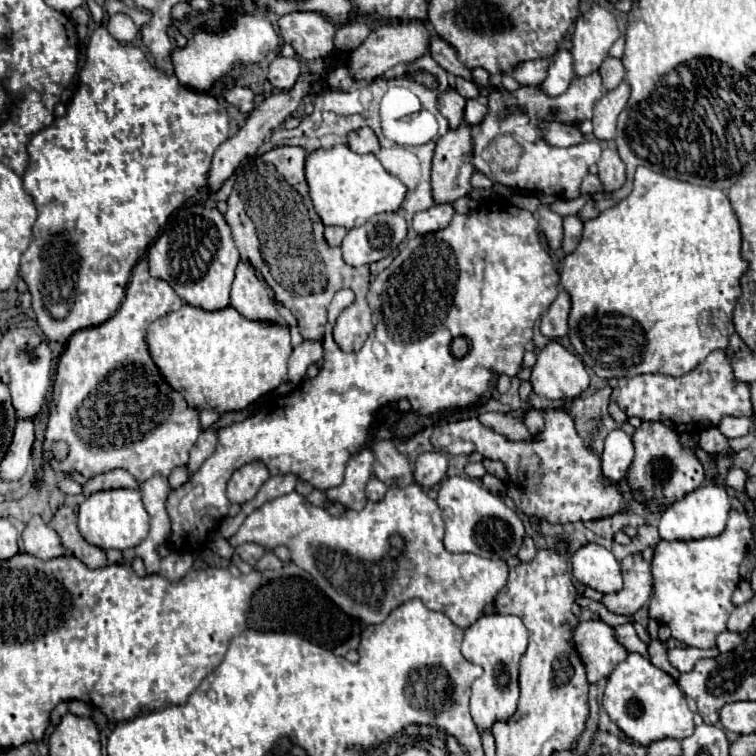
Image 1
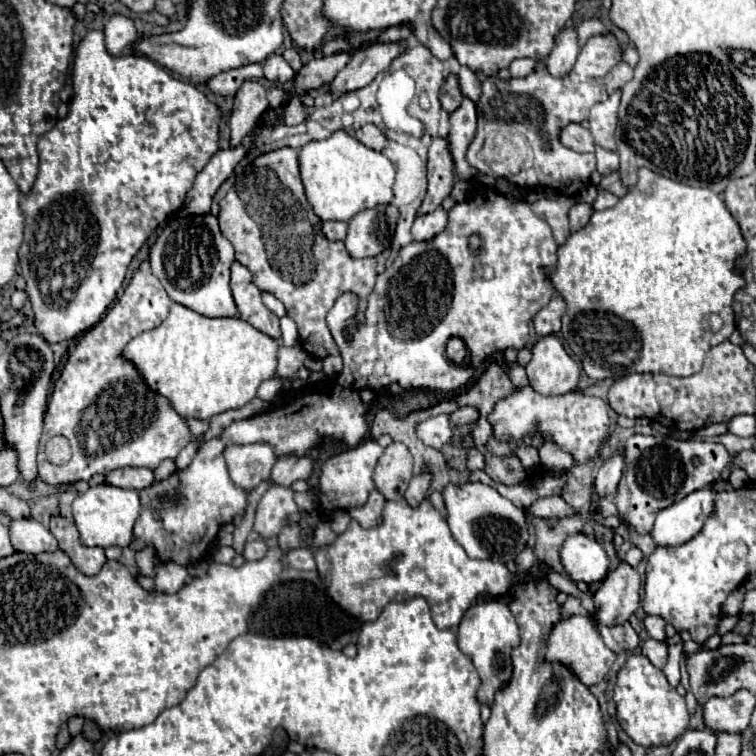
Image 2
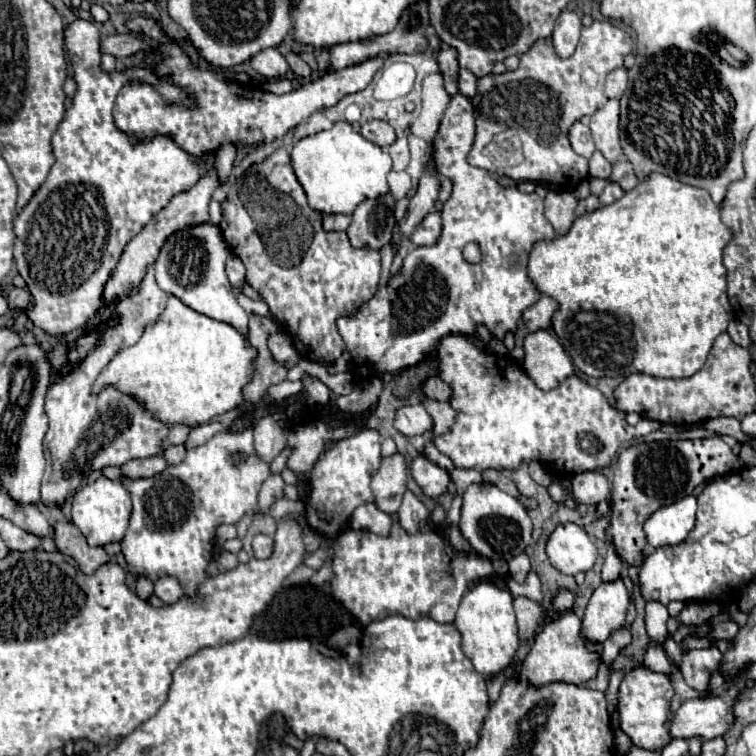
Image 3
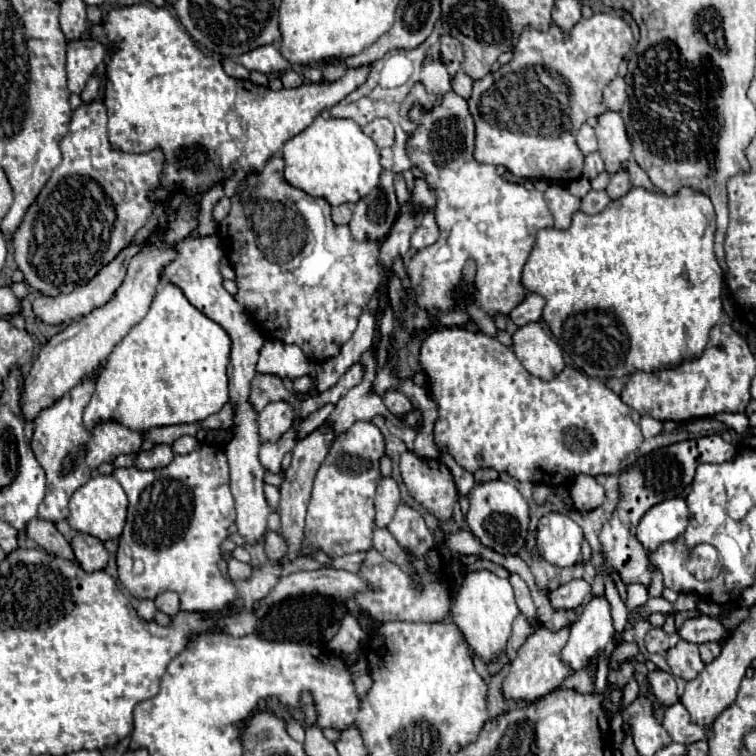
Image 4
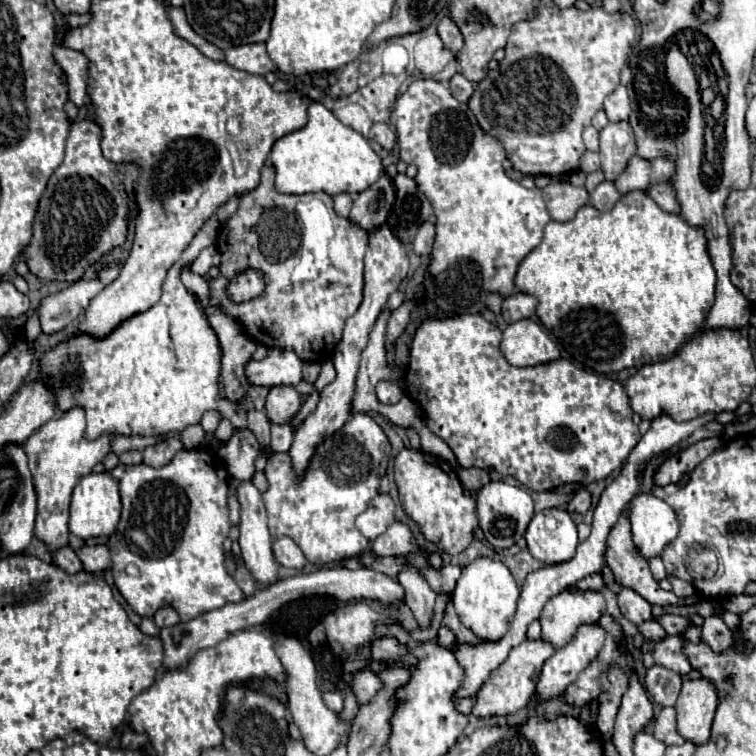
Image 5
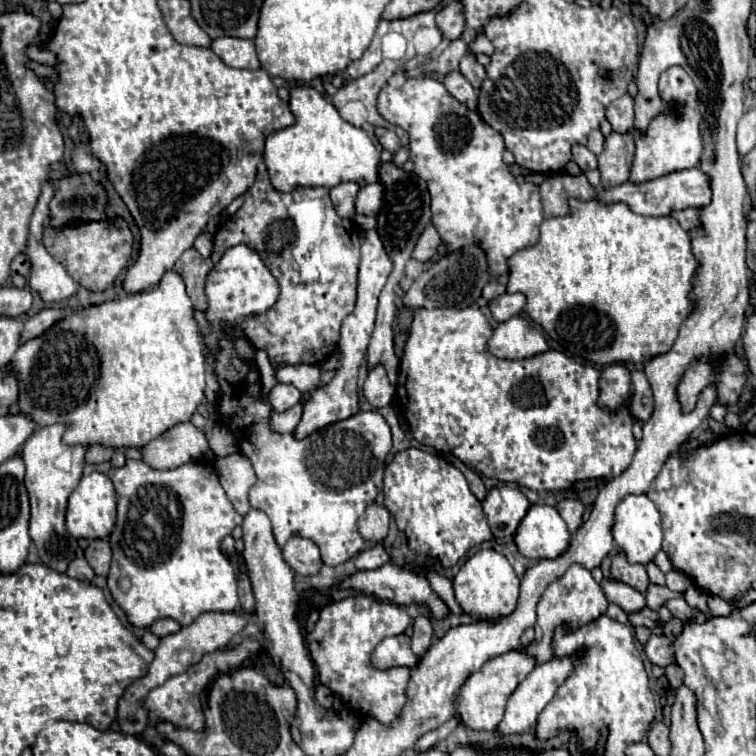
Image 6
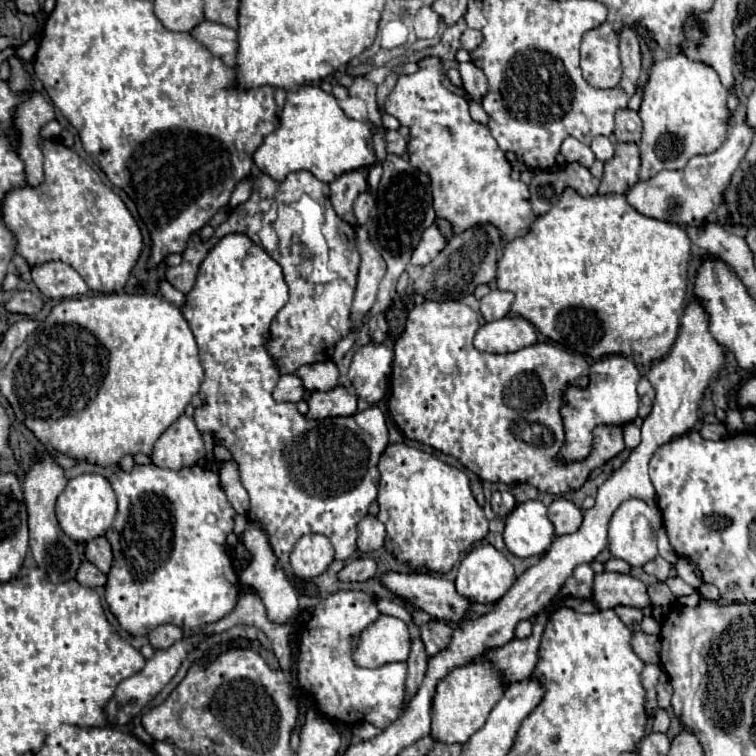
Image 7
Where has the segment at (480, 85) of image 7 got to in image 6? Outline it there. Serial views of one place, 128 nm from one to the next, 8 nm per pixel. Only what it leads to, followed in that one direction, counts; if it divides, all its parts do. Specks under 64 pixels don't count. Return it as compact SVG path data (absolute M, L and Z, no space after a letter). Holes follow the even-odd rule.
M468 52L468 54L460 60L460 72L464 74L464 78L466 78L476 90L480 88L482 80L486 78L486 70L478 64L474 52Z

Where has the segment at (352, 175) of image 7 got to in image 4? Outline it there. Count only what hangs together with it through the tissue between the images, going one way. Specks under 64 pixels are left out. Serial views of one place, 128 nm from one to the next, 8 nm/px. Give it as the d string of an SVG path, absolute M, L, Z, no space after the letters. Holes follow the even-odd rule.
M346 204L332 208L332 220L334 220L334 224L348 224L350 218L352 218L352 210Z

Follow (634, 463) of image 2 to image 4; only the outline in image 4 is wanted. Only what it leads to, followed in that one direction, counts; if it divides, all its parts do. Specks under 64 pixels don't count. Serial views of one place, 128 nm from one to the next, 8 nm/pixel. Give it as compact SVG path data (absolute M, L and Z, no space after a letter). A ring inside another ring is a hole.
M704 436L696 440L684 440L676 442L664 448L658 448L650 454L640 456L634 464L630 464L626 470L618 474L618 488L620 488L620 500L612 514L612 518L602 526L598 538L602 544L602 554L606 562L618 570L622 580L626 584L640 582L644 586L650 586L650 566L648 566L648 552L636 538L636 528L642 516L656 504L680 498L684 496L684 490L692 484L696 468L704 462L728 462L736 456L736 448L722 440L720 436Z

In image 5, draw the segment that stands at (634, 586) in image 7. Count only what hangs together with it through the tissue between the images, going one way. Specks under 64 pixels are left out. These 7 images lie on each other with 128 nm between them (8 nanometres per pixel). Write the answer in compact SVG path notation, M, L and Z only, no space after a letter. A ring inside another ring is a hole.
M622 588L622 592L618 594L618 606L620 606L620 612L634 624L652 620L652 604L646 602L632 588Z

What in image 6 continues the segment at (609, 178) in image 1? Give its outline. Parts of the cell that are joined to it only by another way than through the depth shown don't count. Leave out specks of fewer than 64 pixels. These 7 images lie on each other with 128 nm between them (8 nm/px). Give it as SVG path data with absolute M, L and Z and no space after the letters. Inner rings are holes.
M574 146L572 148L572 154L574 154L574 162L586 172L586 170L594 170L598 166L598 160L596 160L596 154L590 152L586 146Z

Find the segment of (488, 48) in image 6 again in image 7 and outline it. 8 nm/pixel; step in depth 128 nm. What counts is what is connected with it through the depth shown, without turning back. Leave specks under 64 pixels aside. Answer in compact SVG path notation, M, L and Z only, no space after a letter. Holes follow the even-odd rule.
M466 30L464 34L462 34L462 48L466 48L466 50L476 50L480 44L482 44L482 32L480 30Z

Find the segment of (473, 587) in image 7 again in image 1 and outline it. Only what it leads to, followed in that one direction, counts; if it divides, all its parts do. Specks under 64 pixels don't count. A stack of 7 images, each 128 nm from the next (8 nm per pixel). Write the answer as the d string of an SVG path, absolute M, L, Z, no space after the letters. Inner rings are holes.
M482 614L470 628L464 630L462 654L472 664L480 664L484 674L472 684L470 714L480 732L492 730L492 724L500 720L510 720L518 708L518 666L528 646L528 632L518 616L502 614Z

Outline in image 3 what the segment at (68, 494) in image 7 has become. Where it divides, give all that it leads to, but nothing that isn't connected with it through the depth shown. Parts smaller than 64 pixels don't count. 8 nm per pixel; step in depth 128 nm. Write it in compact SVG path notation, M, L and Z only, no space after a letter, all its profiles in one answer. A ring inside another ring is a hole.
M100 476L96 482L86 484L74 494L72 500L72 522L86 536L90 546L106 546L108 542L120 542L128 528L128 520L132 514L132 498L120 480L108 480Z

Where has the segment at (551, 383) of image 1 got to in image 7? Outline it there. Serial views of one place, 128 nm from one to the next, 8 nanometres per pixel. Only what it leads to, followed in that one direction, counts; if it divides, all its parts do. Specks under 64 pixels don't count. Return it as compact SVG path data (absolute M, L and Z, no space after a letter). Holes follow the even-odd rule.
M504 316L500 320L484 324L476 338L474 346L484 352L494 352L494 354L510 354L518 352L520 348L536 344L536 330L534 326L520 316Z

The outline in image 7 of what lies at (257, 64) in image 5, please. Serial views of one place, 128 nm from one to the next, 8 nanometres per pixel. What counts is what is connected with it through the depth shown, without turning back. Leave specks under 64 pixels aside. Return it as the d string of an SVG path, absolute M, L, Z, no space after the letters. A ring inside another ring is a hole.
M204 20L198 24L196 30L192 30L192 36L202 42L216 58L220 58L226 66L236 66L236 52L238 52L238 34L232 28L226 28L222 24L210 24Z

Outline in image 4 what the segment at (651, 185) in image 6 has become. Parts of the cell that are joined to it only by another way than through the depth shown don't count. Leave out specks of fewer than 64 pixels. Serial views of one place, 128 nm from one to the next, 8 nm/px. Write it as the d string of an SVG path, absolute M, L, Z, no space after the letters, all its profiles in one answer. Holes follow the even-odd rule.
M590 190L582 198L580 210L586 212L586 214L598 214L598 212L602 212L608 206L608 202L610 202L610 198L608 198L608 194L604 190L600 190L600 192L598 190Z

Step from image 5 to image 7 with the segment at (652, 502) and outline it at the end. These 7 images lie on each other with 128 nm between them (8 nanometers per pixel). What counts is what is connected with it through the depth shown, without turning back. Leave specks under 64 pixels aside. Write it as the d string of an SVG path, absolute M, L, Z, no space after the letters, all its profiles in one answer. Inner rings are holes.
M626 500L620 508L612 514L608 524L608 542L610 552L614 558L628 562L630 566L644 566L646 562L656 558L656 530L662 526L662 516L656 506L644 504L644 500Z

